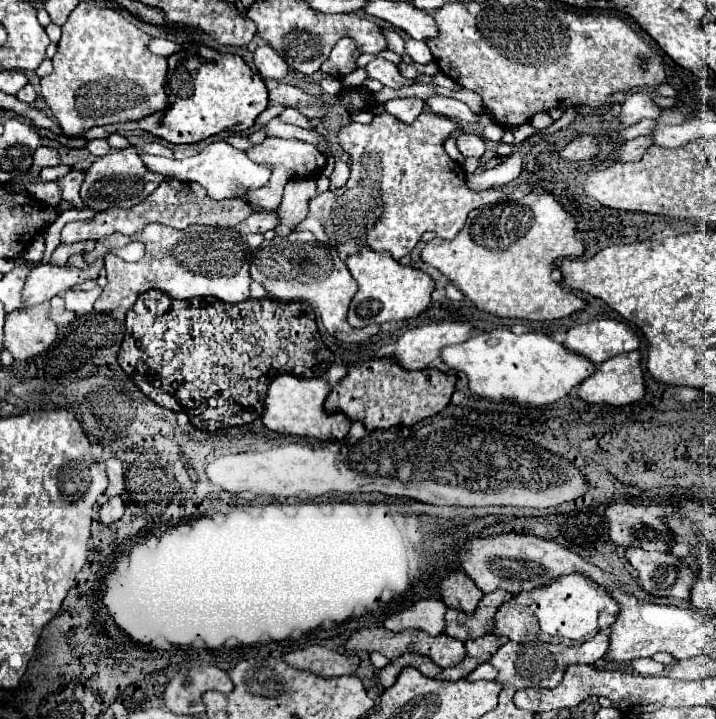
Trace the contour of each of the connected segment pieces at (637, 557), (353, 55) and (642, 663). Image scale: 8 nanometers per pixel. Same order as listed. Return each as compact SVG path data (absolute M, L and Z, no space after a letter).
M628 547L624 557L638 571L638 581L650 595L686 601L690 599L690 591L696 585L696 577L688 569L688 565L672 553Z
M344 37L334 45L330 57L322 63L320 69L322 69L322 73L326 73L334 79L342 79L344 75L348 75L356 69L358 57L360 57L360 53L358 53L356 41L350 37Z
M639 658L632 663L632 668L635 672L644 676L659 675L664 671L662 663L656 663L652 658Z

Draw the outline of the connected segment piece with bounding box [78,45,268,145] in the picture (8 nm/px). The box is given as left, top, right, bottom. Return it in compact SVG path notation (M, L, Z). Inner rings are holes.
M200 47L196 55L188 53L176 53L168 57L170 69L168 69L168 83L166 93L170 99L170 107L158 115L146 117L142 123L114 123L97 126L78 137L92 141L96 137L106 139L108 135L120 131L144 129L150 131L156 137L166 139L174 145L190 145L200 143L212 135L218 135L222 131L242 133L248 131L256 117L268 107L268 91L260 75L256 75L238 55L232 53L218 53L210 47ZM176 89L190 89L190 93L184 95L184 91Z

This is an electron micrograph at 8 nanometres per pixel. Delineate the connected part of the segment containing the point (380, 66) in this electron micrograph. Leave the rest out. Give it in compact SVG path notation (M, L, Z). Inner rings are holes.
M376 57L374 61L370 61L366 65L366 71L368 71L368 77L370 79L378 79L382 85L386 87L392 87L392 89L400 89L400 87L406 87L406 85L412 85L414 81L412 79L406 79L398 65L386 61L386 59L380 59Z

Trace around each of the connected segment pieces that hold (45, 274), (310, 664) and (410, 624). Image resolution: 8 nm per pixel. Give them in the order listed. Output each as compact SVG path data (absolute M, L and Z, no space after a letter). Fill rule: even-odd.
M96 259L94 263L88 265L88 269L80 269L70 263L66 263L62 267L52 265L52 263L34 267L26 281L26 287L24 287L24 305L22 307L38 305L38 303L44 303L46 299L50 301L52 297L62 295L72 285L78 285L86 279L96 279L102 265L104 265L104 259Z
M312 645L300 651L292 651L284 655L284 661L288 665L294 665L298 669L306 669L312 673L318 673L322 677L338 677L338 675L350 675L358 669L360 659L358 655L340 655L336 651L330 651L320 645Z
M418 599L404 611L390 615L384 621L384 627L390 631L420 629L430 635L438 635L444 631L444 613L446 605L442 599Z

